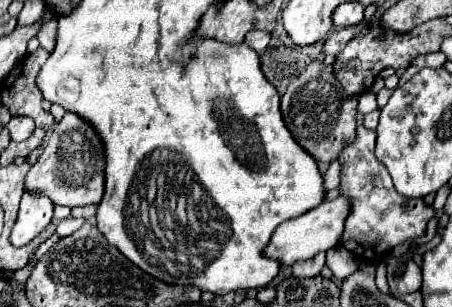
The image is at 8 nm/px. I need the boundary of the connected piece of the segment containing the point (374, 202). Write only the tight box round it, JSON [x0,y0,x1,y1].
[339,126,435,260]

